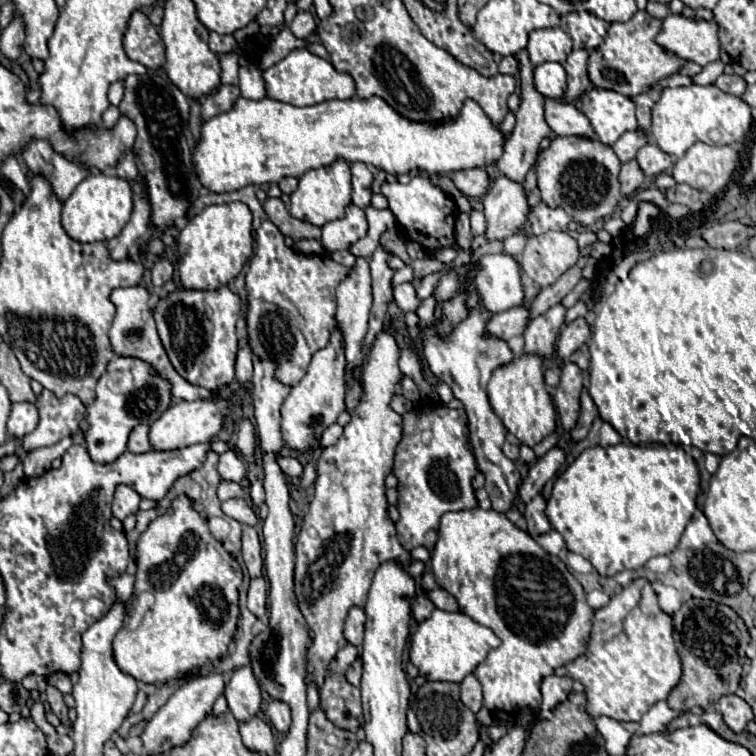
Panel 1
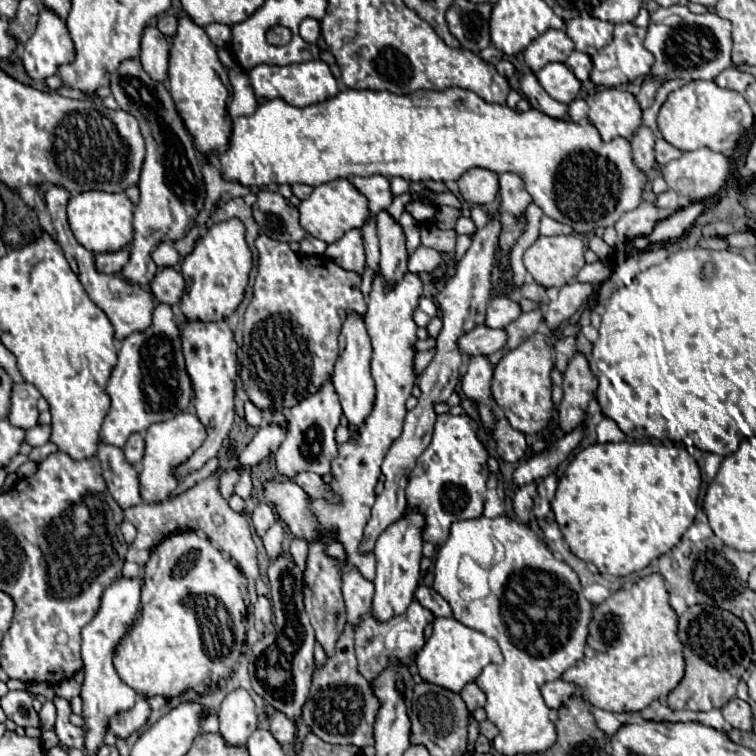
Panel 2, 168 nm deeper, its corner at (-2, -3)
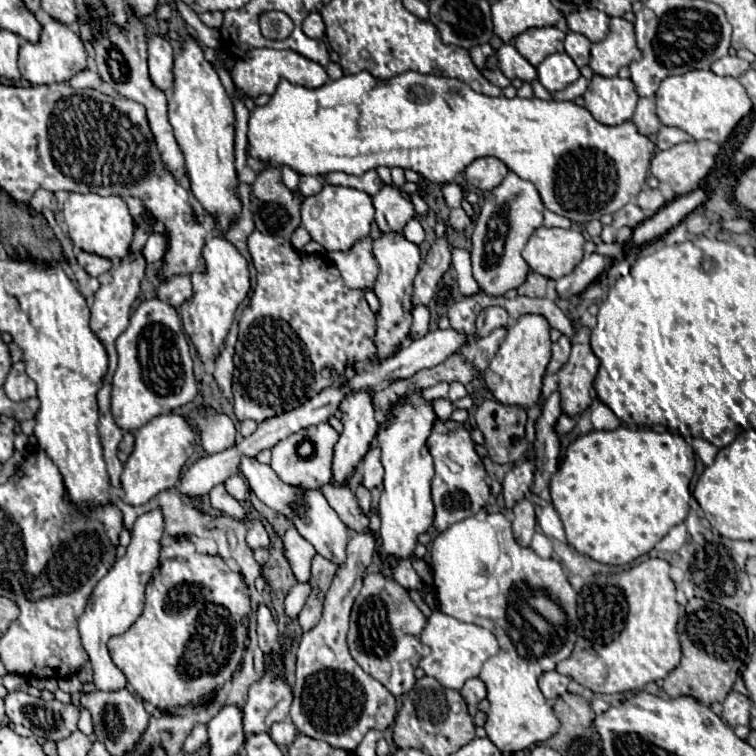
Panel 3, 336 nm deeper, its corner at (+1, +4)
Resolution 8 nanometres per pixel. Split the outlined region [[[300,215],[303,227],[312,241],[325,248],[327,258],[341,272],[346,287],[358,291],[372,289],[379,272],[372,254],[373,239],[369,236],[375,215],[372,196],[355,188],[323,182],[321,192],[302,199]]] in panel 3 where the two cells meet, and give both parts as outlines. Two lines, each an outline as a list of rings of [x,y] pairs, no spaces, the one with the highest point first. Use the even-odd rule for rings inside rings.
[[[323,182],[321,192],[302,199],[300,215],[302,225],[309,232],[312,241],[321,244],[325,251],[345,251],[352,248],[357,239],[370,235],[375,207],[372,196],[366,192]]]
[[[365,236],[357,239],[352,248],[345,251],[326,251],[326,256],[341,272],[346,287],[364,291],[376,283],[379,266],[372,254],[373,239]]]

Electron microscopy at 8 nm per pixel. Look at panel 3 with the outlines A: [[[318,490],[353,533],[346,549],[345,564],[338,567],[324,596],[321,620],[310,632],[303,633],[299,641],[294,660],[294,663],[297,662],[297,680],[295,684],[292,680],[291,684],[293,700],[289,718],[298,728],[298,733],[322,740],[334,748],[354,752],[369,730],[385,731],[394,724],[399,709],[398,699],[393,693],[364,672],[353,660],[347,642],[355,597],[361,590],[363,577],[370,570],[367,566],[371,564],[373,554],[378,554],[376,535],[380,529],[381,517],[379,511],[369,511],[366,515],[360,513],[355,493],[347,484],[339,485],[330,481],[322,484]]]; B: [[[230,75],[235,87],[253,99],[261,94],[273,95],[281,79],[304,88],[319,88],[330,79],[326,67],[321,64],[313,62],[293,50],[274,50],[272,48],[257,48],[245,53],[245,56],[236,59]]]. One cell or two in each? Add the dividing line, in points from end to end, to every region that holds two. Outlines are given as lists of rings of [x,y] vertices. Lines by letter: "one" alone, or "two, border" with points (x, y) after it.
A: two, border (367, 515), (367, 529), (353, 532)
B: one

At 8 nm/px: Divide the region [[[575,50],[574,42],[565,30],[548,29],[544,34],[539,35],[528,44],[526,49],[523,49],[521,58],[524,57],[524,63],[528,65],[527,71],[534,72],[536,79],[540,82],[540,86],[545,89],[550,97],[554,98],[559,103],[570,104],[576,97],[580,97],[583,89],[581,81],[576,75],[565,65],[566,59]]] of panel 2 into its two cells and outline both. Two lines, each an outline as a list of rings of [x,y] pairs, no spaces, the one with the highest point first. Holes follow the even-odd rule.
[[[548,29],[523,49],[521,58],[528,65],[527,71],[535,74],[548,63],[565,63],[574,50],[574,42],[564,29]]]
[[[548,63],[538,71],[536,79],[550,97],[559,103],[570,104],[576,97],[580,97],[583,89],[581,81],[566,67],[565,63]]]

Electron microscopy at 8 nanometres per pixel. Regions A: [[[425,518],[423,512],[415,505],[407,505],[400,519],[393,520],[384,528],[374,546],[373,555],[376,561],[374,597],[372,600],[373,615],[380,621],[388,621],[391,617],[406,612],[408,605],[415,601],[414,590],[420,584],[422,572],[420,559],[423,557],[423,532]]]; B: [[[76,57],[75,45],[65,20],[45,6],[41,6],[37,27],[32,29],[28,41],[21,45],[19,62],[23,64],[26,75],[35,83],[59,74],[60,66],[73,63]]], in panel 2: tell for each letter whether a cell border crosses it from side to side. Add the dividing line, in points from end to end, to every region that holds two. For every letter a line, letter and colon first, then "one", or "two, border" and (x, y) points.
A: one
B: one

